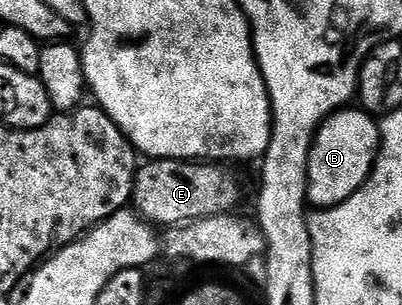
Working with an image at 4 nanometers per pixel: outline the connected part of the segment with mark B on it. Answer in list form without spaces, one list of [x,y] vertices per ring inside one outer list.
[[[343,107],[336,113],[330,114],[318,132],[314,135],[314,141],[310,145],[310,158],[306,168],[306,200],[314,209],[331,209],[359,189],[370,177],[374,169],[374,160],[378,158],[380,144],[380,125],[371,114],[361,107]]]

